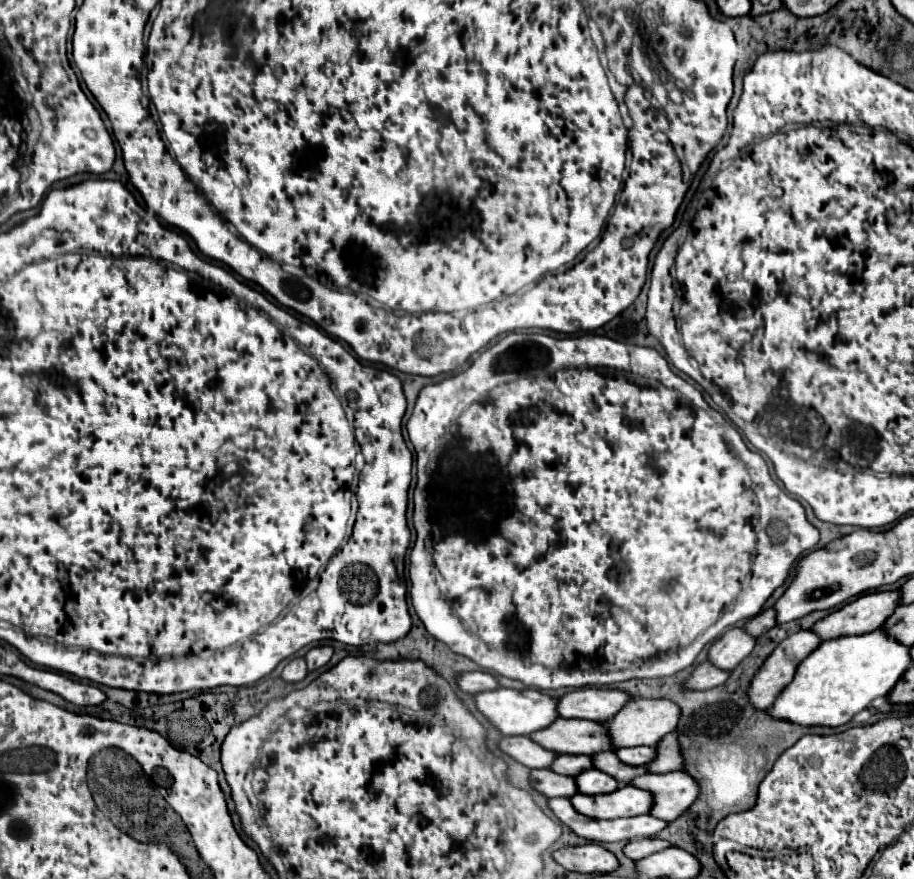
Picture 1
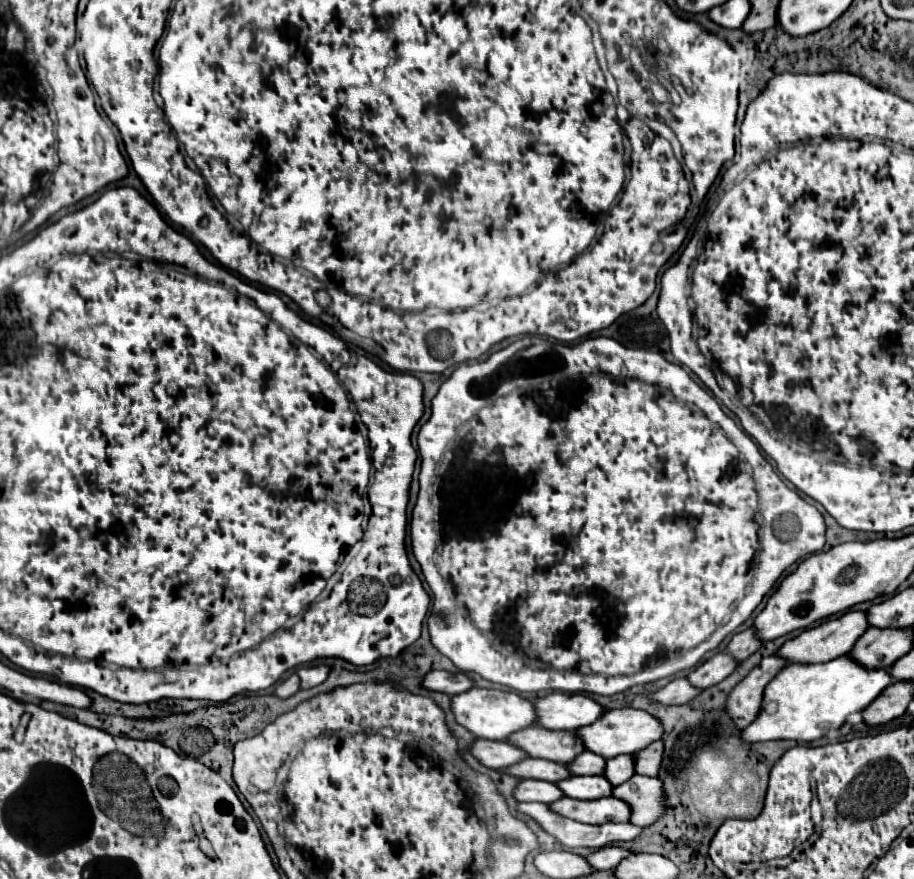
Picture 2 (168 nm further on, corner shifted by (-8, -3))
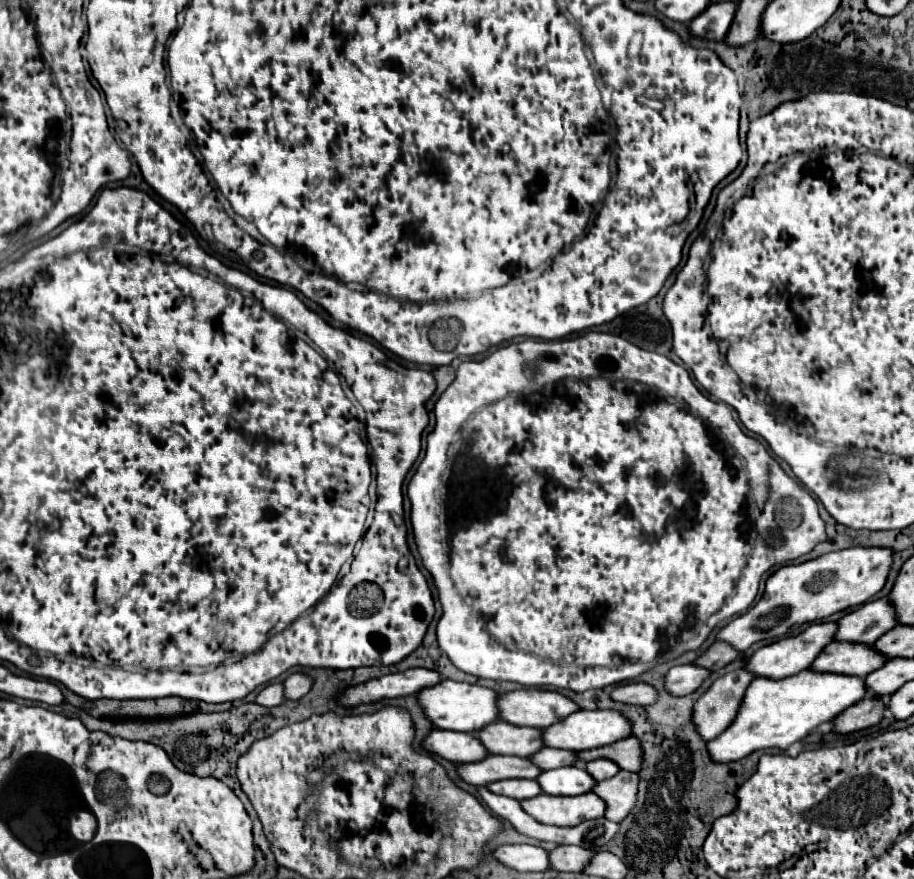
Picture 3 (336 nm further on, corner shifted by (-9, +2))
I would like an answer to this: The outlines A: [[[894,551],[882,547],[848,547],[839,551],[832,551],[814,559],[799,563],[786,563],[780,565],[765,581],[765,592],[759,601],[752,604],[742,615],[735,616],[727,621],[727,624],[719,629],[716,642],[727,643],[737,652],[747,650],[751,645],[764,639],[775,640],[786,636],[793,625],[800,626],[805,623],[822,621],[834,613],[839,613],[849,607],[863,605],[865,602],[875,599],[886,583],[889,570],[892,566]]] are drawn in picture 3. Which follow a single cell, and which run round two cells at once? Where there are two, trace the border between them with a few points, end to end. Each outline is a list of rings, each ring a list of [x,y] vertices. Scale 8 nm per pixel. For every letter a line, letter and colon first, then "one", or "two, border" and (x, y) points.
A: one

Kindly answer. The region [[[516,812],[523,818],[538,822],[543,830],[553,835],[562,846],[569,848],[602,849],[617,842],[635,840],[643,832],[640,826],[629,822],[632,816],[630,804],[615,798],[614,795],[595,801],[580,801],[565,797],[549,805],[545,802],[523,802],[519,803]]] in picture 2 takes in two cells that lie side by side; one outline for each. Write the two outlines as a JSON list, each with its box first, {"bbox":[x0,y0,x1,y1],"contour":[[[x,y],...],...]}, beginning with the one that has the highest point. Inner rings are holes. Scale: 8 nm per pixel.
[{"bbox":[549,798,632,825],"contour":[[[560,798],[557,802],[549,804],[554,813],[575,822],[599,825],[607,822],[625,823],[630,821],[632,807],[625,800],[615,798],[598,798],[595,801],[580,801],[572,798]]]},{"bbox":[516,802,643,849],"contour":[[[523,802],[519,803],[516,810],[517,814],[523,818],[534,820],[538,822],[550,835],[553,835],[562,846],[574,848],[574,847],[586,847],[602,849],[610,845],[614,845],[617,842],[627,842],[635,840],[638,835],[641,835],[643,829],[636,825],[631,824],[629,821],[625,823],[607,822],[607,824],[591,825],[583,824],[583,822],[575,822],[571,818],[565,818],[558,813],[554,813],[554,810],[550,809],[549,805],[545,802]]]}]

